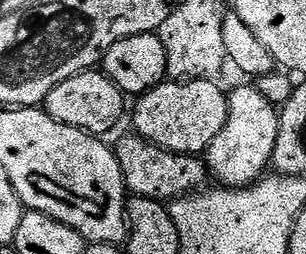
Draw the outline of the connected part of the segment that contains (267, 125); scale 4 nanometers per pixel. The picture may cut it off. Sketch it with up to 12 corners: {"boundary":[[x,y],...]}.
{"boundary":[[252,84],[227,95],[206,151],[221,187],[269,169],[280,115]]}

